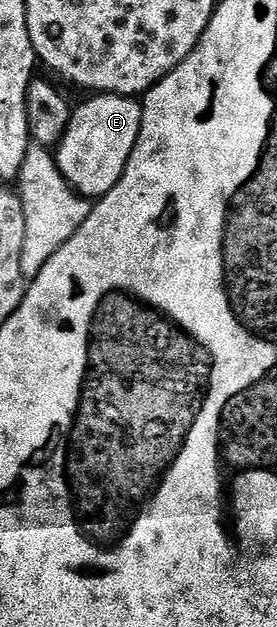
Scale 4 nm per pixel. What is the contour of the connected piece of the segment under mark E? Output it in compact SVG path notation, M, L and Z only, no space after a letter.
M93 94L85 99L89 100L72 109L67 130L55 149L55 159L61 176L79 195L100 198L119 182L131 150L135 150L141 129L142 101L108 94Z

